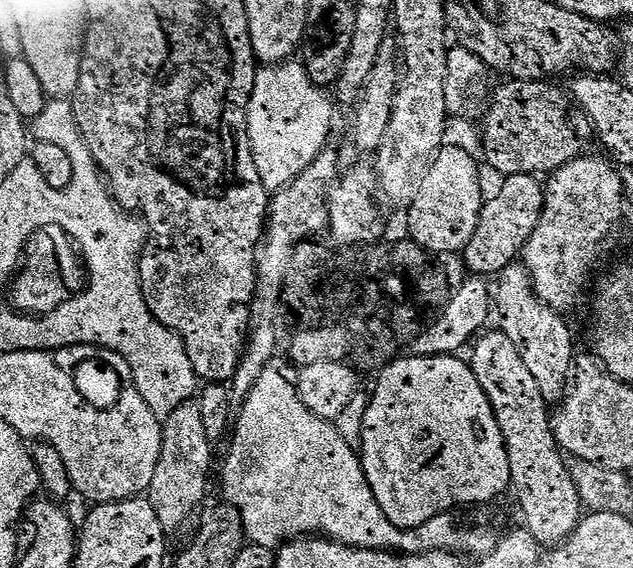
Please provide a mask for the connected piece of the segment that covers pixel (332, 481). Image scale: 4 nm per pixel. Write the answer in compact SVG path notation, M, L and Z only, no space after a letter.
M276 358L271 363L265 366L265 370L260 374L254 387L251 391L246 393L246 396L242 399L243 410L238 411L237 419L233 424L233 432L235 428L235 437L231 440L231 453L227 456L227 473L224 474L223 480L227 483L227 496L225 496L226 503L231 504L241 514L243 519L243 531L246 539L250 543L257 546L265 546L266 548L278 549L280 546L300 538L311 538L316 534L322 534L324 537L338 540L341 544L351 544L354 548L377 548L380 550L411 550L419 543L419 533L415 530L404 530L397 526L390 524L369 482L367 481L367 474L363 469L363 461L360 453L355 452L347 445L347 440L338 432L336 425L330 420L323 420L321 417L315 416L306 408L305 402L299 397L299 389L296 381L291 380L287 375L293 372L292 365L284 362L282 359Z

